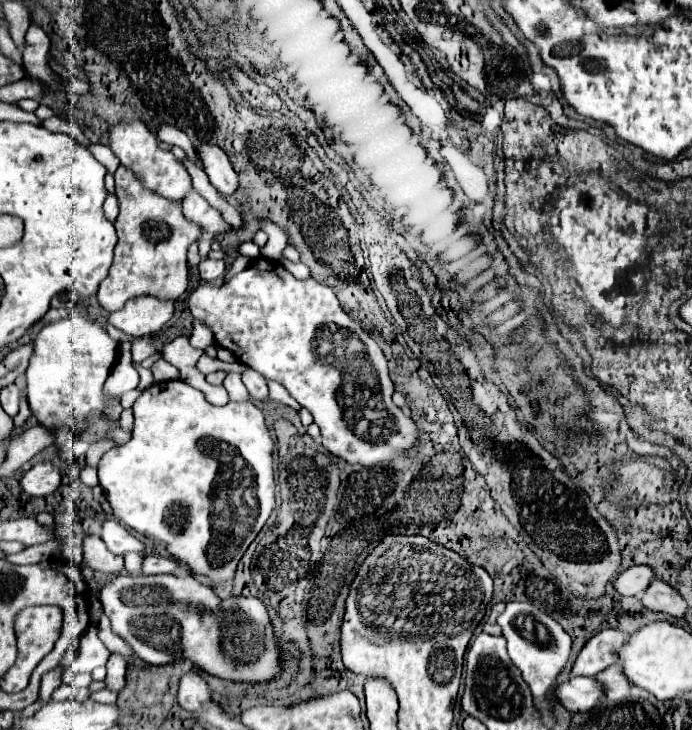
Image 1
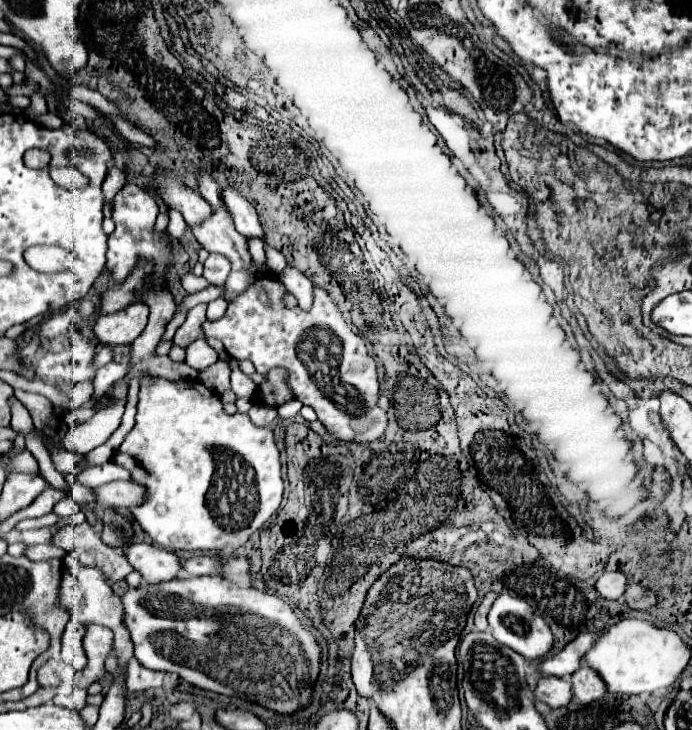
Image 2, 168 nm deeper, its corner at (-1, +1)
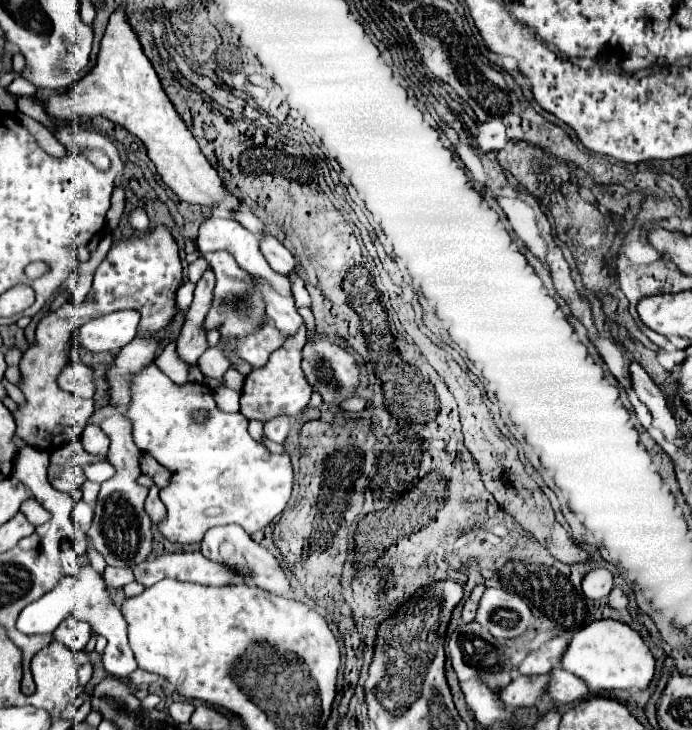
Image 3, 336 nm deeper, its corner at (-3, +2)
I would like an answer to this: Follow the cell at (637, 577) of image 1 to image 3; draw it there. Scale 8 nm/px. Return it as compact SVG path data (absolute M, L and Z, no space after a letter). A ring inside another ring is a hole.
M595 568L581 580L581 588L583 588L583 594L591 600L605 598L613 588L613 576L605 568Z

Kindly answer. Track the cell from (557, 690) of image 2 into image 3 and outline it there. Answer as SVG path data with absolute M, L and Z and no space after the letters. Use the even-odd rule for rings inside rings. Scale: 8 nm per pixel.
M543 674L543 676L517 676L507 684L507 688L499 690L499 698L509 708L533 706L535 700L539 696L543 696L545 686L547 686L547 674Z

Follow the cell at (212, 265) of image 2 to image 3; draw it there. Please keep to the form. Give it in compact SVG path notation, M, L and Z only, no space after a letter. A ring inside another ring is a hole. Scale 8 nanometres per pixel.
M211 252L211 254L205 254L203 256L213 272L215 272L215 278L217 278L217 284L215 284L215 290L213 290L213 306L205 320L203 320L203 330L209 332L209 330L219 330L221 338L227 338L229 340L229 346L223 348L225 356L229 358L231 362L231 368L235 368L237 372L241 372L243 376L247 376L251 372L251 364L245 362L243 358L239 358L235 352L231 352L239 340L243 340L245 336L249 334L255 334L263 324L265 324L265 300L263 296L255 290L255 284L251 280L251 274L247 274L237 262L235 258L229 254L229 252Z

